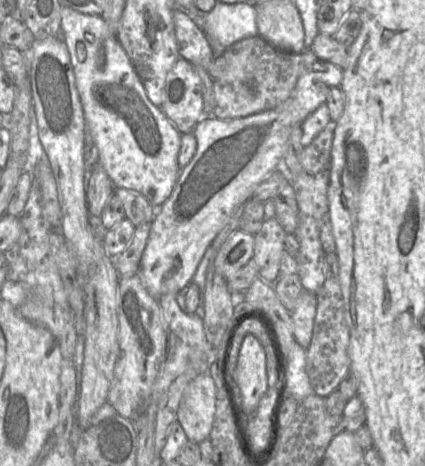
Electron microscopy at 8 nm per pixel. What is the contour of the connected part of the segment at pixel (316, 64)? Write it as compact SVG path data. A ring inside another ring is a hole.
M308 47L302 52L302 71L291 96L273 109L246 117L219 119L203 117L193 129L197 141L191 161L180 170L175 187L166 202L156 210L144 249L139 275L148 293L155 299L164 294L184 292L192 282L197 267L214 238L235 210L248 202L254 189L272 171L281 167L291 130L326 103L333 87L340 87L343 70L331 62L320 60Z

